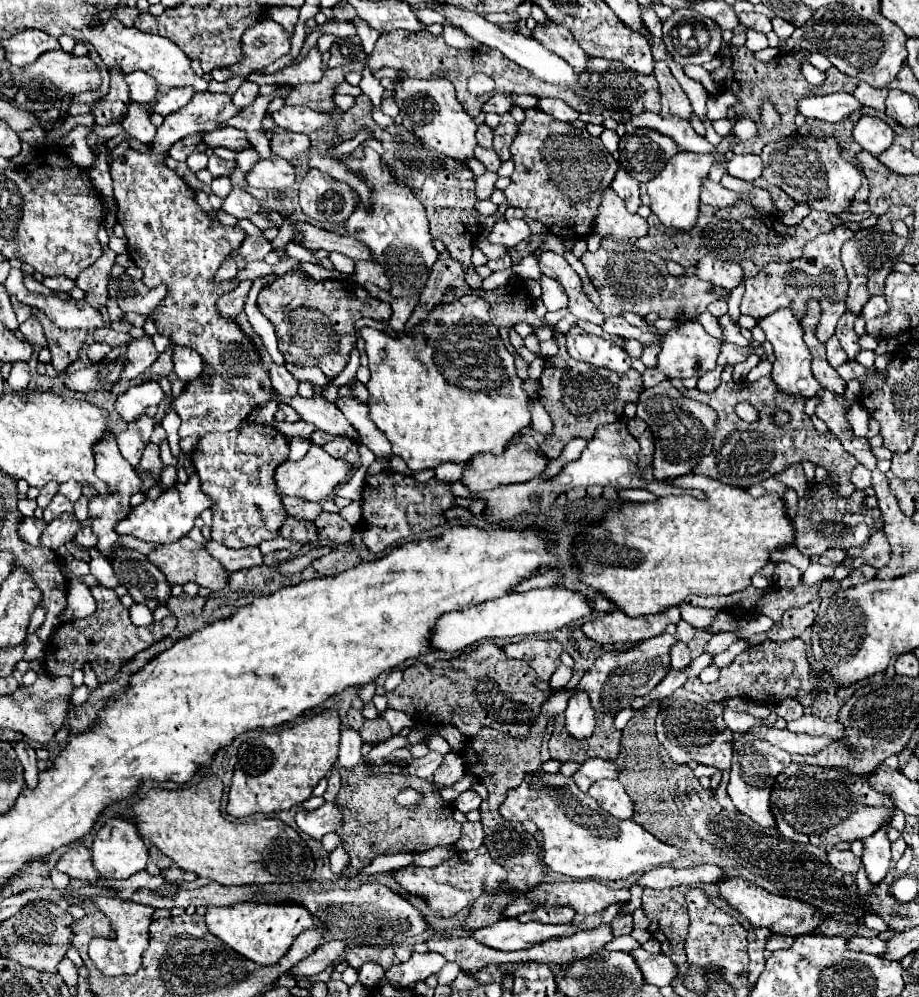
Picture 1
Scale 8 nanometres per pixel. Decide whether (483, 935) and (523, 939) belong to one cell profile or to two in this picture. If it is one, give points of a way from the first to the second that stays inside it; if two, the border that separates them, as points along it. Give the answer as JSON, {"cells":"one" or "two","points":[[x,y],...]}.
{"cells":"one","points":[[524,937]]}

